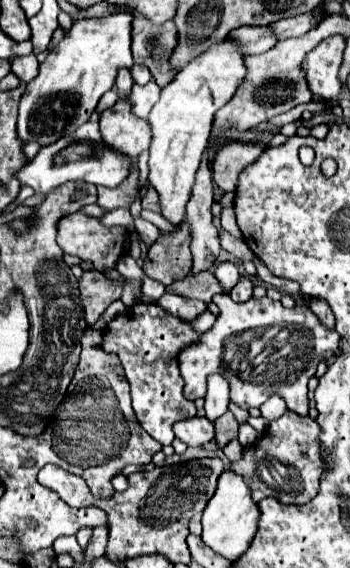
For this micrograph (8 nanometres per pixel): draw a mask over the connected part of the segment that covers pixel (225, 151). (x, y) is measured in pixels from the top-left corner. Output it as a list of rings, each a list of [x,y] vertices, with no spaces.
[[[229,143],[221,147],[211,165],[213,181],[223,191],[235,191],[237,177],[261,155],[263,147],[265,145],[243,145],[243,143]]]

